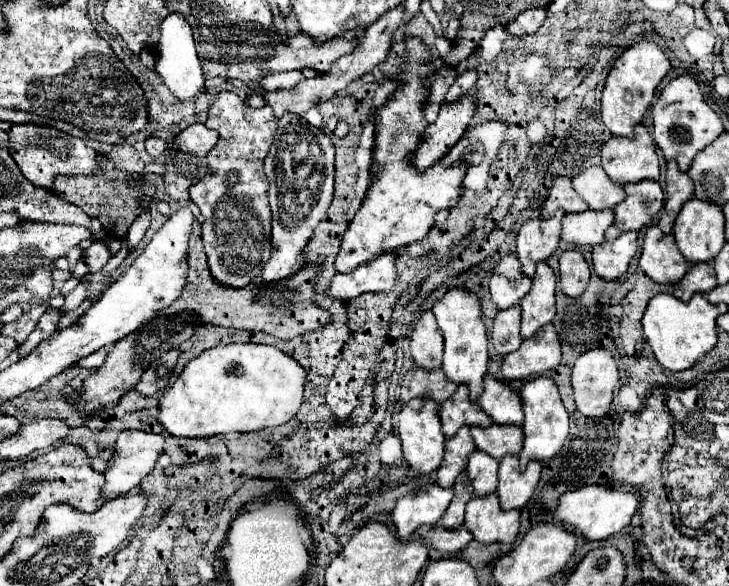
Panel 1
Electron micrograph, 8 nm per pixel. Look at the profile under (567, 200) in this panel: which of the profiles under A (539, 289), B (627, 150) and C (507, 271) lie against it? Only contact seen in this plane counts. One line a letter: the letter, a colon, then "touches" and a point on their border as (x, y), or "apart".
A: apart
B: apart
C: apart

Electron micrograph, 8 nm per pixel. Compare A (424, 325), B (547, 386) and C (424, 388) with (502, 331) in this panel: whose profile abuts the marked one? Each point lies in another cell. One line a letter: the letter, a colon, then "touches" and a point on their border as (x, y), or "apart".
A: apart
B: apart
C: apart

